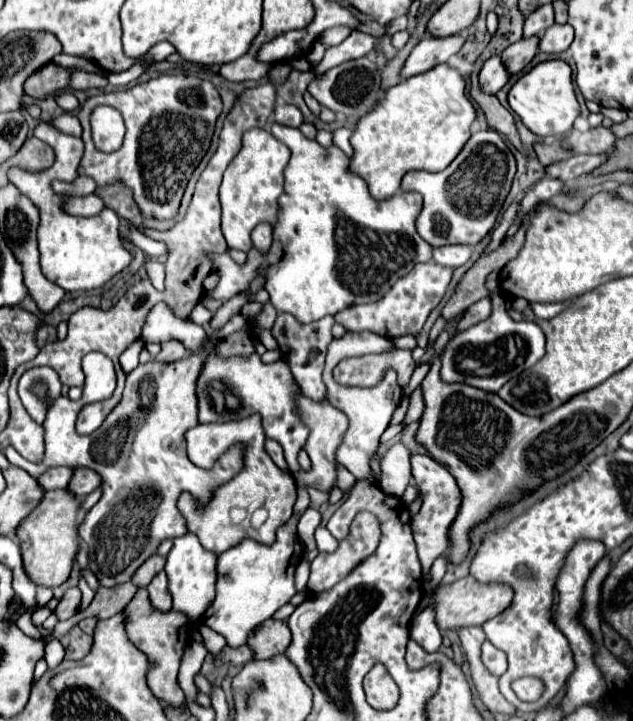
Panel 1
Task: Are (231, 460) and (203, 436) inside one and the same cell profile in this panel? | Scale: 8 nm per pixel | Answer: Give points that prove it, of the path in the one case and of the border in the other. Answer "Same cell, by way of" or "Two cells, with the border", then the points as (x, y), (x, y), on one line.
Two cells, with the border (210, 468), (231, 447), (236, 444), (243, 445), (243, 466), (241, 472), (237, 473), (230, 480)

